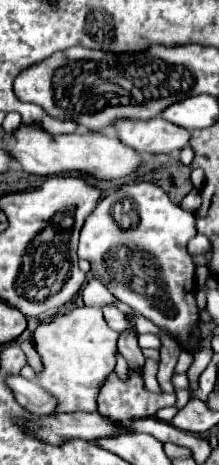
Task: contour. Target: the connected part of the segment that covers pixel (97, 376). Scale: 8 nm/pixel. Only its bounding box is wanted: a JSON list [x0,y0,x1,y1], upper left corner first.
[35,307,119,411]

